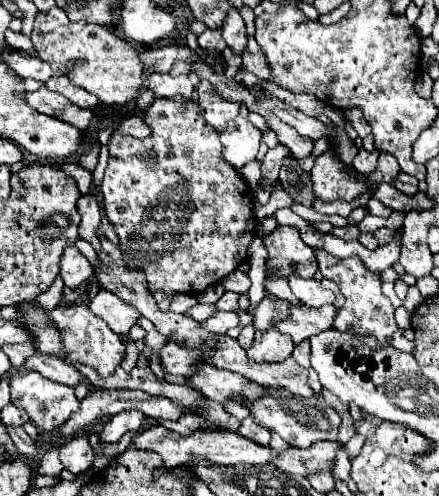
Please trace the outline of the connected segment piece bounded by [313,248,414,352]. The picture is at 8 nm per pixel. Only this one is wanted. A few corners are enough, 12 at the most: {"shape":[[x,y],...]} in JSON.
{"shape":[[313,248],[346,298],[334,328],[412,352],[378,274]]}

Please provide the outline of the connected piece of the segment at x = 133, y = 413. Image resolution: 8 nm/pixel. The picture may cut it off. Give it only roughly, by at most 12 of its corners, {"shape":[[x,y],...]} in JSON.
{"shape":[[124,410],[110,418],[102,440],[118,442],[128,430],[140,430],[148,416]]}

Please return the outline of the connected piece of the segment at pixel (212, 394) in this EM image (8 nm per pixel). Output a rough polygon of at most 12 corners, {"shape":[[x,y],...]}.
{"shape":[[198,362],[186,380],[220,404],[232,394],[254,398],[262,386],[244,376]]}

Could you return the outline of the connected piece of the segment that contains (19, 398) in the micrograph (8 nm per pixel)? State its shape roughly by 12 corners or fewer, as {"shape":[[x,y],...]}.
{"shape":[[40,372],[12,376],[12,402],[42,432],[80,408],[74,388]]}

